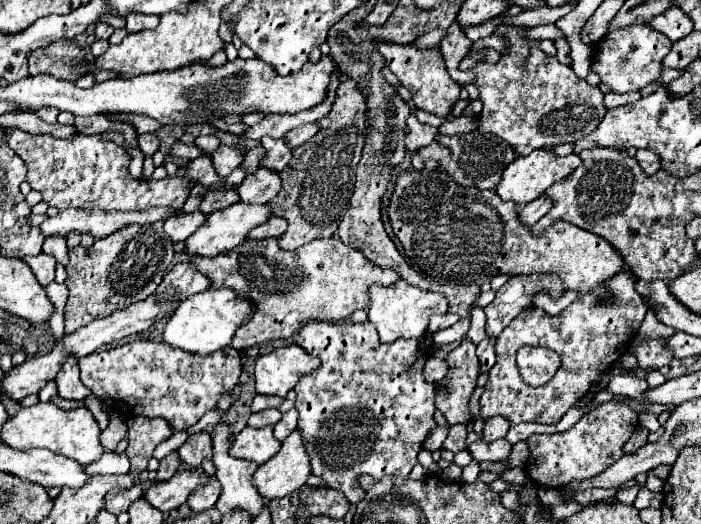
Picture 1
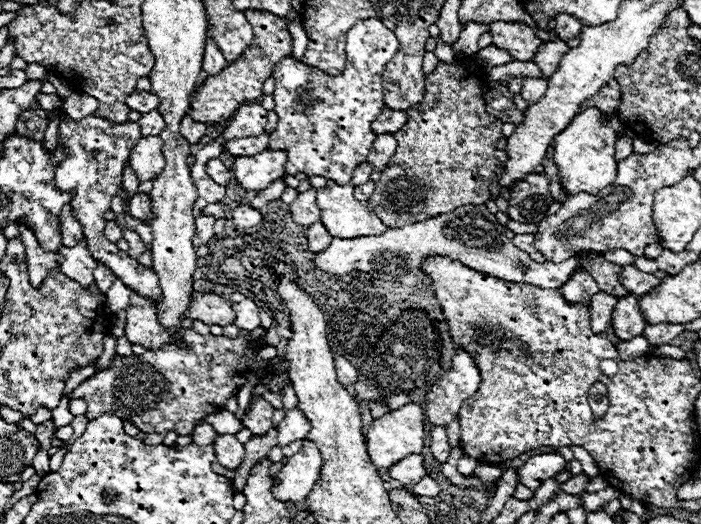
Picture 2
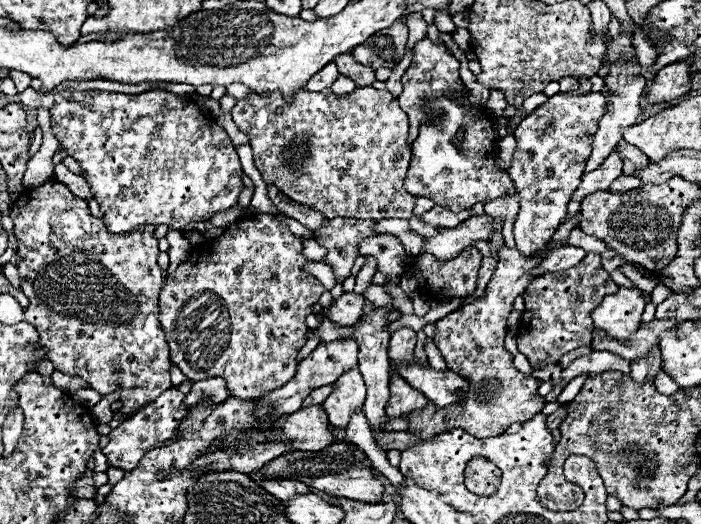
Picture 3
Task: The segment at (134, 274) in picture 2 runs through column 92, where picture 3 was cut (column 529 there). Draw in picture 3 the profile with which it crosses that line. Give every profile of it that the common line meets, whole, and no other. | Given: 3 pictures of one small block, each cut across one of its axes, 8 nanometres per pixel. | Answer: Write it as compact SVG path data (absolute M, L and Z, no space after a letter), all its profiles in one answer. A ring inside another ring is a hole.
M576 90L570 94L556 94L546 104L526 116L514 130L516 150L508 174L520 194L520 212L514 222L516 248L522 256L544 252L554 236L572 192L578 188L584 174L584 164L590 156L592 136L598 130L598 120L606 114L606 98L600 92L580 96Z

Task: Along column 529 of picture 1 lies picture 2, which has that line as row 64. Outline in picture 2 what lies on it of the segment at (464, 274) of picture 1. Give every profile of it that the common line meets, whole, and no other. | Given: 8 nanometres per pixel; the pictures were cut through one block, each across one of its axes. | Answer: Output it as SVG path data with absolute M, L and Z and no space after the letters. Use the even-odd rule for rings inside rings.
M244 10L246 20L248 20L248 22L252 24L252 28L254 28L254 44L250 44L250 46L244 50L244 54L242 54L236 62L228 64L220 74L206 78L206 80L198 86L198 90L192 94L192 100L190 100L190 118L192 118L192 120L202 122L202 124L206 124L206 122L224 122L224 120L230 120L230 118L234 116L236 108L240 108L244 102L252 102L252 100L258 100L258 98L262 96L264 80L266 80L268 76L272 76L274 64L280 62L282 56L288 56L288 54L292 52L292 36L290 36L290 32L288 31L286 20L284 20L284 30L272 30L272 26L266 26L268 20L264 20L264 14L270 14L270 12L264 12L264 10Z

